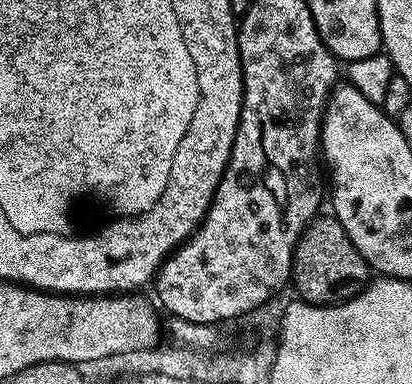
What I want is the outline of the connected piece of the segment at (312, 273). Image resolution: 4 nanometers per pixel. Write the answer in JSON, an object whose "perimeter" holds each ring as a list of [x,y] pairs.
{"perimeter":[[[332,214],[318,215],[303,230],[293,255],[292,287],[297,287],[296,295],[308,302],[328,306],[341,304],[359,295],[371,279],[369,264],[355,250],[347,230]]]}

